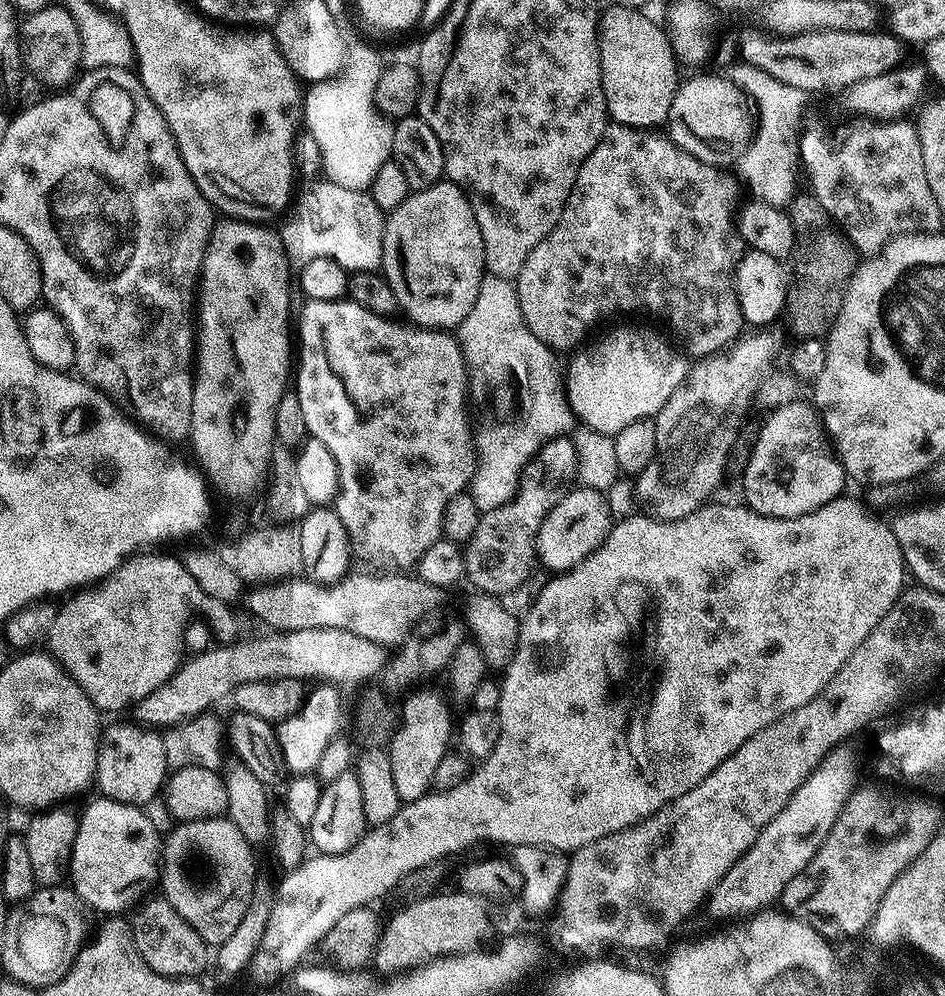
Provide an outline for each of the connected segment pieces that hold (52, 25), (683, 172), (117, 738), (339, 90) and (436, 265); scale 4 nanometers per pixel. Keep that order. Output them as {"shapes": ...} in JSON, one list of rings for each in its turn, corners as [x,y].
{"shapes":[[[[53,6],[46,10],[27,13],[20,29],[22,64],[36,80],[41,80],[48,90],[64,90],[77,79],[80,63],[80,39],[78,28],[66,9]]],[[[615,122],[609,123],[598,146],[594,146],[594,150],[590,150],[586,162],[582,162],[582,166],[578,170],[578,178],[570,190],[570,198],[562,210],[562,218],[556,223],[554,230],[550,230],[550,234],[546,234],[546,238],[542,238],[542,242],[538,242],[538,246],[534,246],[534,250],[530,250],[530,258],[526,258],[526,266],[522,266],[520,275],[514,281],[522,318],[530,330],[530,334],[534,334],[534,338],[538,338],[557,353],[563,354],[568,351],[571,353],[583,345],[580,343],[583,342],[584,335],[603,316],[612,316],[615,312],[645,312],[646,315],[653,316],[654,319],[661,320],[664,324],[673,324],[680,331],[680,336],[684,339],[685,346],[688,347],[689,354],[687,353],[687,355],[689,357],[712,356],[721,348],[728,347],[737,336],[741,335],[742,329],[745,327],[744,315],[736,297],[736,268],[746,251],[744,239],[740,236],[738,205],[736,206],[740,200],[742,184],[735,175],[732,177],[728,172],[730,171],[723,167],[708,165],[686,150],[680,149],[663,131],[651,128],[631,128]]],[[[139,723],[112,724],[103,729],[100,749],[96,759],[95,787],[101,788],[109,800],[123,804],[148,806],[152,799],[161,795],[170,775],[170,765],[166,758],[166,746],[159,731]]],[[[356,63],[343,69],[339,74],[326,80],[317,80],[312,88],[302,96],[302,124],[308,133],[318,142],[320,162],[323,175],[338,186],[346,186],[346,190],[368,190],[374,182],[375,175],[392,154],[393,121],[382,115],[374,102],[377,73],[367,63]]],[[[447,178],[420,192],[407,195],[400,206],[387,213],[379,263],[390,290],[394,290],[399,311],[404,311],[413,325],[429,330],[459,329],[466,314],[470,314],[474,298],[478,298],[478,286],[486,275],[482,230],[478,230],[468,195]]]]}

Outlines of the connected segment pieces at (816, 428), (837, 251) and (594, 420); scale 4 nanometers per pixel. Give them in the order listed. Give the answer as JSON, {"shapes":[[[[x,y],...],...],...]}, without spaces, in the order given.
{"shapes":[[[[796,400],[793,404],[785,402],[771,409],[765,416],[768,417],[765,418],[760,433],[755,433],[749,464],[742,477],[743,503],[763,516],[798,518],[839,498],[845,491],[844,484],[846,485],[844,467],[840,465],[840,457],[836,455],[815,407],[811,403],[803,404]]],[[[796,194],[786,211],[788,217],[792,220],[794,234],[796,235],[796,250],[794,253],[796,272],[794,268],[794,283],[789,287],[787,303],[790,312],[791,308],[793,312],[792,328],[797,332],[797,337],[820,338],[831,328],[837,314],[840,312],[840,306],[844,301],[844,291],[848,288],[848,281],[852,279],[852,273],[858,267],[858,253],[843,230],[830,218],[830,214],[826,214],[822,202],[818,202],[816,196]]],[[[620,328],[616,336],[604,336],[600,344],[592,348],[592,352],[580,350],[575,353],[576,361],[566,368],[566,391],[568,405],[572,408],[573,417],[580,420],[585,429],[605,434],[615,434],[626,430],[630,422],[647,420],[656,417],[666,406],[670,394],[678,390],[678,386],[688,376],[690,367],[687,359],[680,360],[676,352],[660,336],[648,336],[644,328]]]]}

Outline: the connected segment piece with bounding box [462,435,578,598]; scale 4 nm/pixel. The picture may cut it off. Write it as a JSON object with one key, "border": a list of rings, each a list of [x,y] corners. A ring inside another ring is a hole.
{"border":[[[567,435],[557,436],[555,440],[545,440],[536,449],[536,455],[524,465],[520,474],[520,489],[516,497],[509,504],[498,506],[494,510],[481,515],[474,534],[463,545],[464,555],[464,576],[473,584],[473,589],[481,593],[497,598],[503,597],[503,592],[512,592],[520,588],[528,580],[532,572],[532,563],[537,563],[536,535],[550,510],[564,496],[565,492],[573,487],[578,476],[578,465],[576,463],[576,446]]]}

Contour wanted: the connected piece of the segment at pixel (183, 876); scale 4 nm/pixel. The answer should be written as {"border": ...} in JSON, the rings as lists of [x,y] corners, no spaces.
{"border":[[[217,818],[215,820],[186,820],[175,825],[169,836],[165,835],[162,840],[162,863],[160,865],[160,874],[158,877],[159,887],[164,887],[162,892],[163,899],[170,902],[170,906],[174,906],[174,910],[178,910],[178,914],[182,914],[182,918],[186,918],[186,922],[190,922],[190,926],[194,926],[194,930],[198,930],[198,934],[209,946],[219,946],[231,937],[238,924],[242,922],[243,914],[246,912],[246,906],[250,902],[251,891],[254,890],[254,882],[258,873],[256,867],[256,856],[252,853],[253,845],[242,834],[242,830],[238,830],[238,826],[234,826],[234,822],[227,818]]]}

